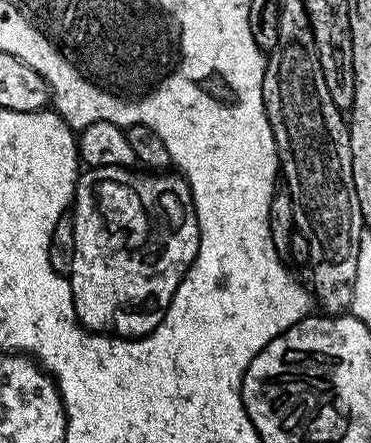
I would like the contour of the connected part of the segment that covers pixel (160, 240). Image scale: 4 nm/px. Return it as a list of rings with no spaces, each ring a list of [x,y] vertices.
[[[122,166],[88,168],[76,181],[76,197],[70,210],[74,224],[74,264],[70,281],[76,317],[87,330],[107,332],[122,338],[141,338],[154,332],[174,300],[178,284],[198,256],[200,229],[187,189],[172,186],[168,198],[160,198],[156,182],[147,173],[135,178],[131,169]]]

